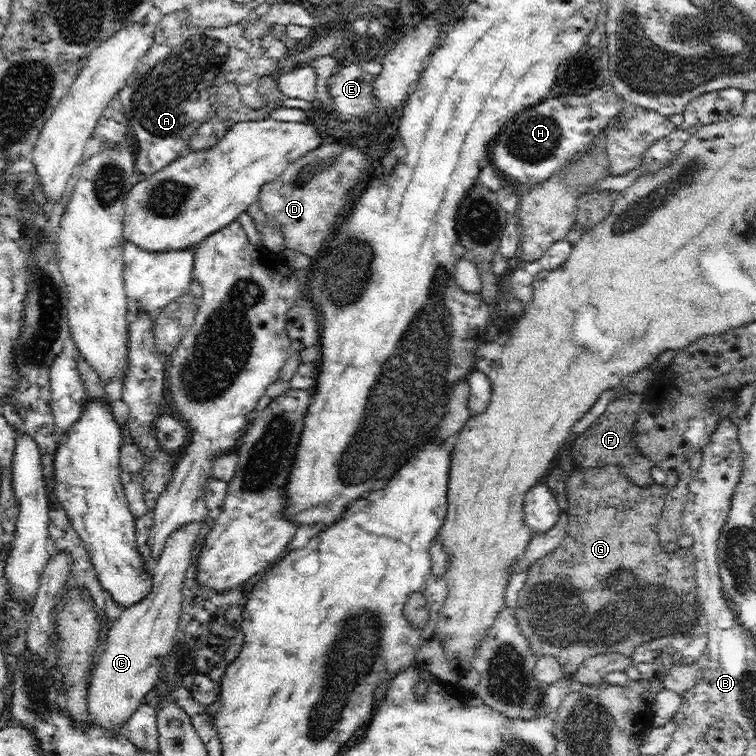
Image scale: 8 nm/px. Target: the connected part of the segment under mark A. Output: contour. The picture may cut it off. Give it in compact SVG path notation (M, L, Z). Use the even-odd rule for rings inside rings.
M269 3L260 4L241 24L232 24L226 28L200 28L189 24L189 14L185 8L164 15L155 30L159 33L157 45L147 50L144 59L136 65L135 72L129 76L127 83L119 90L118 98L122 103L124 116L130 130L136 134L138 146L135 150L135 167L145 177L168 166L180 154L182 148L188 147L190 137L198 127L213 115L215 106L210 102L210 95L221 80L233 82L239 88L243 104L258 110L266 106L267 100L259 91L259 82L263 76L278 74L278 61L289 53L284 43L272 33L271 27L265 30L262 38L246 38L243 25L252 19L263 16L269 9Z

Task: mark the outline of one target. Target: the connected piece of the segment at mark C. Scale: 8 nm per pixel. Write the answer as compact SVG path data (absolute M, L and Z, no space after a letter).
M188 522L168 536L152 571L152 588L142 600L126 607L109 628L107 643L97 655L99 661L88 686L88 716L94 725L110 731L121 731L128 718L159 682L164 660L178 639L183 584L201 524Z

